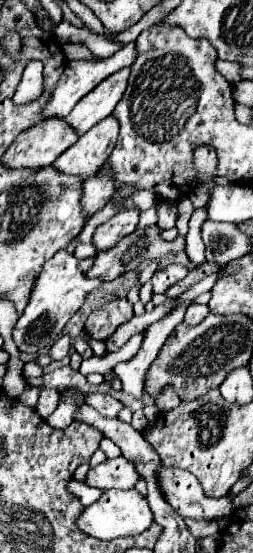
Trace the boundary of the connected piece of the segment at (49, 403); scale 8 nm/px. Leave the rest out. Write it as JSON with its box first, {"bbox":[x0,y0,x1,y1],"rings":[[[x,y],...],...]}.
{"bbox":[37,389,59,419],"rings":[[[41,389],[41,395],[39,395],[39,403],[37,403],[37,413],[47,419],[53,409],[57,407],[57,401],[59,401],[59,391],[57,389]]]}

